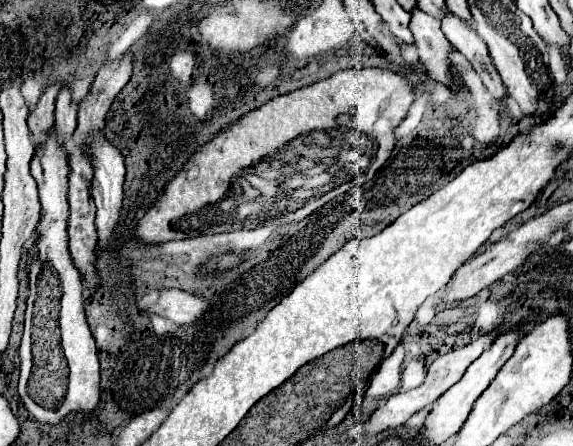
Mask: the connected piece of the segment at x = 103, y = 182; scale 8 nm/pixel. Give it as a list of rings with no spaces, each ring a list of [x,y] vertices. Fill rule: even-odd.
[[[98,135],[92,143],[90,143],[90,151],[92,151],[92,163],[96,167],[94,171],[94,181],[92,181],[92,197],[94,203],[98,207],[96,211],[96,229],[98,229],[98,237],[100,237],[100,247],[108,249],[110,241],[114,239],[116,233],[116,225],[120,221],[120,211],[122,211],[122,183],[124,183],[124,161],[120,151],[110,145],[104,135]]]

